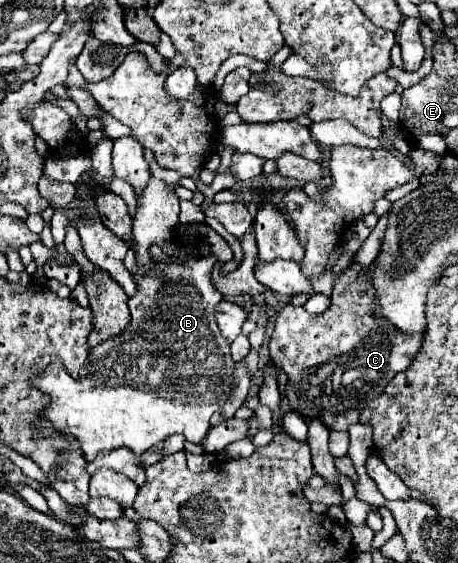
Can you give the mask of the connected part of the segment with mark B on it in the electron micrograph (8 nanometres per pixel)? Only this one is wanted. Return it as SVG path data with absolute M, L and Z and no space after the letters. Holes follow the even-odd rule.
M150 179L146 191L138 197L138 211L134 219L134 251L136 251L136 271L132 271L136 281L136 293L128 299L130 323L122 331L96 347L90 349L84 373L80 379L72 379L62 361L52 361L40 375L32 379L32 385L50 397L50 403L42 409L42 421L52 423L64 437L74 437L84 453L84 459L90 463L100 453L130 447L136 455L146 453L158 441L164 441L168 435L184 435L190 443L200 443L210 427L212 411L226 401L232 387L232 357L230 343L222 339L216 317L212 309L224 299L220 291L208 281L208 273L216 263L214 257L192 259L184 251L178 251L174 245L174 229L178 225L178 195L174 187L168 187L160 179ZM150 245L158 245L168 257L176 261L156 261L150 255ZM164 265L162 277L152 277L154 269Z

